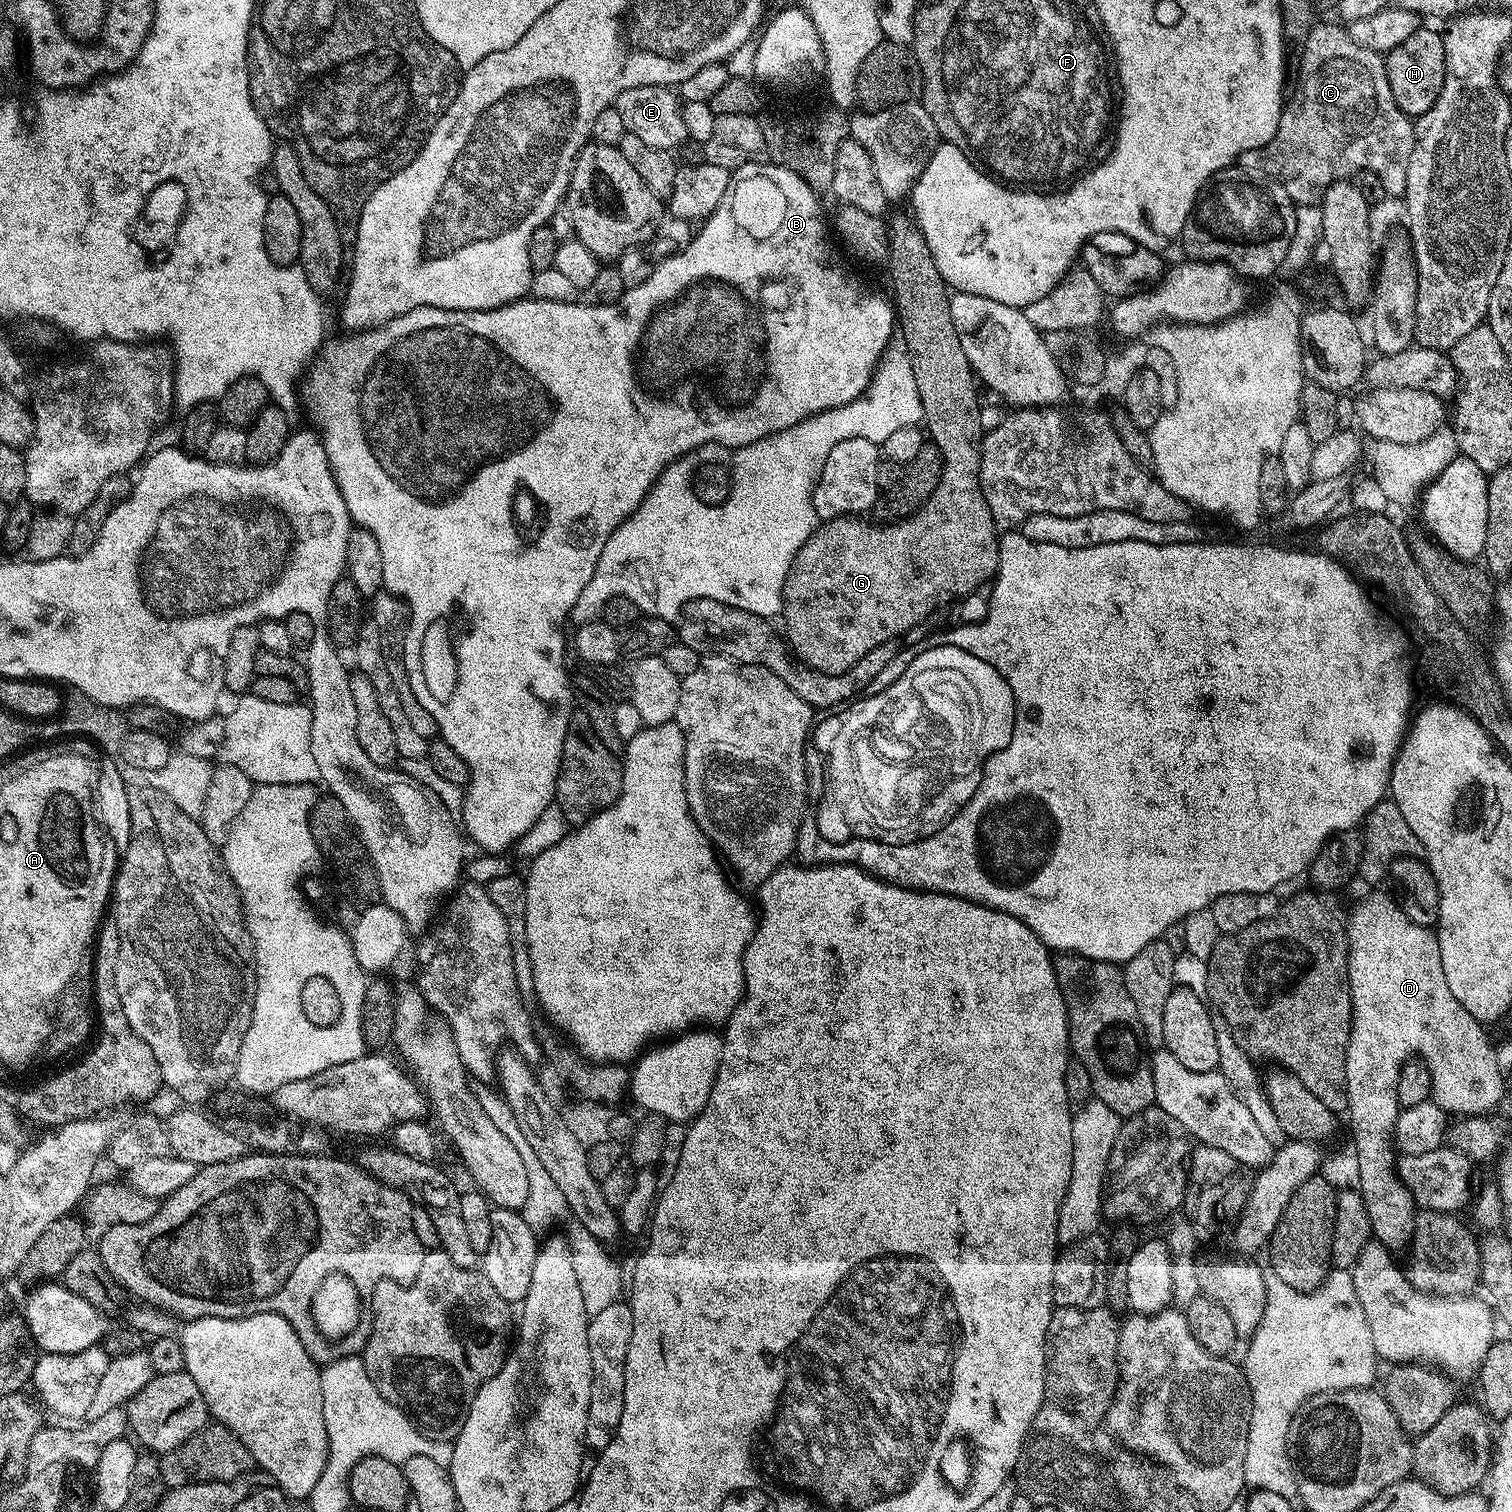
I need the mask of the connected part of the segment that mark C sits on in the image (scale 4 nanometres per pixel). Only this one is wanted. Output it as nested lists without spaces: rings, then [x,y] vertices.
[[[1320,22],[1310,30],[1310,38],[1306,38],[1300,52],[1300,83],[1293,91],[1297,92],[1293,96],[1291,93],[1281,107],[1280,125],[1274,138],[1270,138],[1265,148],[1246,150],[1238,161],[1239,167],[1246,172],[1255,173],[1256,167],[1260,167],[1259,171],[1267,179],[1281,184],[1297,206],[1319,205],[1333,180],[1355,177],[1358,170],[1374,170],[1374,174],[1382,178],[1382,186],[1389,197],[1403,197],[1406,166],[1416,145],[1413,117],[1407,116],[1398,102],[1394,102],[1394,94],[1390,94],[1384,56],[1358,45],[1339,23],[1336,24]]]

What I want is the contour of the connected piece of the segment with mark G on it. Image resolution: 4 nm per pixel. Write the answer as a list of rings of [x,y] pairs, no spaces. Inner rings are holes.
[[[907,211],[896,212],[892,217],[889,215],[886,220],[886,229],[888,232],[888,254],[886,265],[888,264],[888,276],[892,279],[892,292],[890,291],[890,300],[894,305],[894,320],[898,325],[898,332],[904,335],[903,351],[908,353],[910,366],[914,370],[914,382],[918,385],[918,398],[922,402],[923,423],[926,427],[927,435],[931,443],[935,444],[940,452],[940,457],[944,459],[942,474],[934,494],[918,509],[914,515],[907,520],[899,522],[890,522],[885,526],[879,526],[871,522],[867,524],[864,518],[841,518],[839,520],[829,520],[821,523],[813,532],[812,537],[808,539],[798,550],[794,562],[790,566],[790,574],[786,578],[784,587],[784,611],[782,621],[784,620],[784,632],[788,635],[788,644],[791,655],[803,663],[806,667],[813,667],[814,670],[825,672],[828,675],[842,675],[850,671],[860,659],[865,658],[868,651],[874,647],[882,645],[887,640],[895,640],[902,637],[903,632],[908,632],[911,628],[916,628],[924,619],[931,617],[945,602],[951,602],[957,598],[963,598],[969,592],[975,592],[983,589],[995,577],[996,567],[1000,561],[1002,551],[1002,540],[998,535],[996,524],[992,520],[990,510],[986,506],[984,495],[980,489],[980,441],[982,439],[982,427],[980,428],[980,400],[976,397],[976,388],[978,389],[978,380],[972,371],[970,362],[966,358],[966,353],[962,350],[962,342],[958,342],[958,333],[954,331],[954,322],[950,318],[950,302],[948,297],[950,289],[944,283],[942,274],[938,274],[938,266],[934,266],[934,254],[930,254],[930,246],[926,246],[926,238],[922,230],[917,226],[915,219]]]

